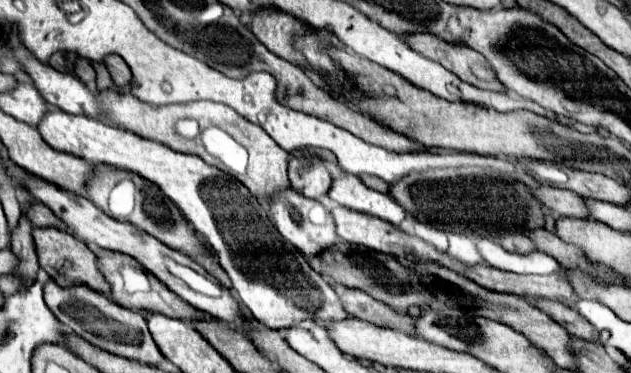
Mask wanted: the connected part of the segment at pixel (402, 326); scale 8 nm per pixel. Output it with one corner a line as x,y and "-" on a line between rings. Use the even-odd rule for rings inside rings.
332,284
332,286
336,290
336,294
340,296
340,302
344,304
344,308
354,318
376,324
380,328
392,328
392,330
400,330
404,334
414,334
416,320
412,316
408,316
406,312
390,308
384,302
374,300
366,292
350,290
350,288
344,288
342,284

